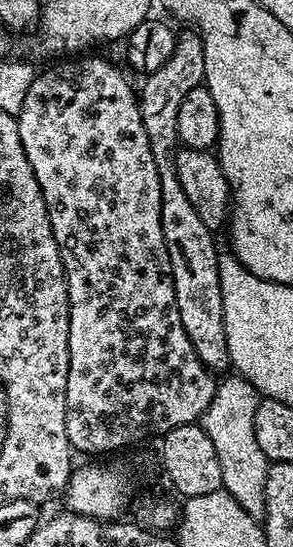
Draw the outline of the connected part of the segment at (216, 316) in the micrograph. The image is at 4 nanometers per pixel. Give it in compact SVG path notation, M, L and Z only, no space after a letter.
M197 31L177 33L172 55L160 70L149 73L137 93L140 114L144 122L144 134L148 134L148 146L152 146L152 158L160 174L160 226L164 230L164 246L168 246L168 258L172 266L172 282L176 290L176 306L180 310L180 322L196 350L196 358L205 368L231 367L228 354L228 338L224 334L224 298L220 294L220 249L214 245L215 233L196 214L196 206L188 202L184 186L180 186L178 167L174 161L179 147L176 114L180 114L180 102L188 90L199 87L205 81L204 46Z

